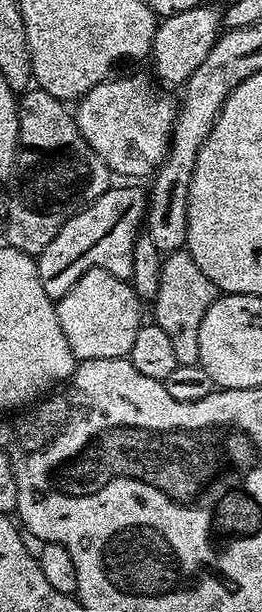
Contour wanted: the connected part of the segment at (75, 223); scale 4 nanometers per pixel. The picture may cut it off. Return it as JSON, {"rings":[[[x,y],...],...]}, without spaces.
{"rings":[[[125,183],[122,189],[111,187],[103,195],[99,195],[90,205],[86,205],[69,218],[64,227],[47,243],[43,252],[36,254],[37,270],[39,279],[43,283],[43,291],[54,299],[61,298],[64,293],[74,285],[80,277],[92,269],[106,269],[111,275],[128,279],[131,275],[131,251],[135,245],[135,239],[139,236],[145,219],[147,208],[147,193],[144,188],[136,189],[136,184]]]}

